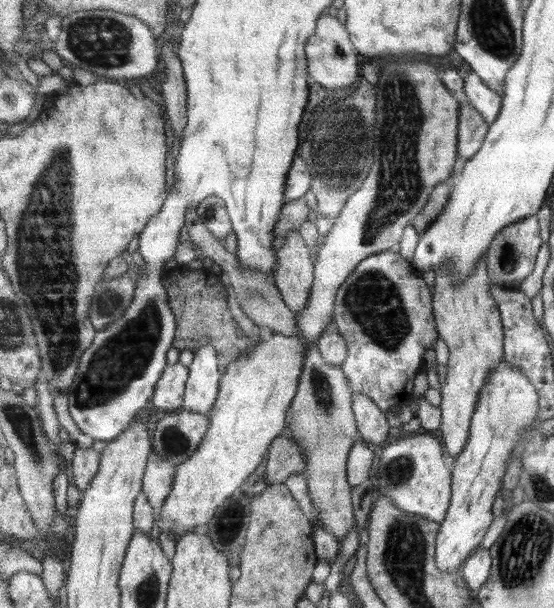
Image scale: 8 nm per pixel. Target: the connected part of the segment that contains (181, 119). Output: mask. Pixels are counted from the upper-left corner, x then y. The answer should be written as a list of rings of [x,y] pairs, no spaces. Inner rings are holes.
[[[167,43],[163,49],[163,59],[167,61],[169,79],[163,83],[162,100],[165,101],[165,112],[174,137],[180,141],[188,124],[187,102],[188,87],[181,58],[173,53],[175,44]]]

